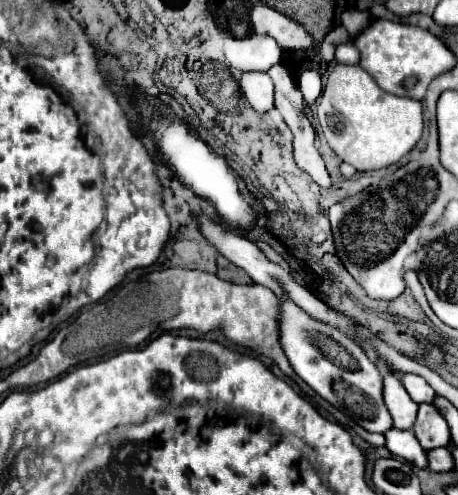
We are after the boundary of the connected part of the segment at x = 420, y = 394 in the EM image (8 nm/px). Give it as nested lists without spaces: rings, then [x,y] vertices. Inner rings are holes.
[[[402,374],[402,384],[404,384],[404,388],[408,390],[408,394],[412,396],[412,400],[414,402],[432,402],[432,398],[434,398],[434,390],[432,390],[432,386],[422,378],[422,376],[418,376],[418,374]]]

